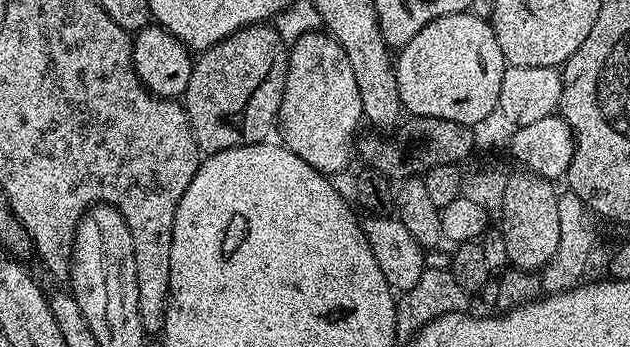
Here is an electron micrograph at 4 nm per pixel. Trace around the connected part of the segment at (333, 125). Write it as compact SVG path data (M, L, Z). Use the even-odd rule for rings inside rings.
M325 32L304 34L292 43L285 91L276 120L283 145L295 152L299 160L307 160L311 168L334 176L347 169L349 161L355 158L357 125L362 122L359 84L355 84L355 72L351 72L347 52L343 52L341 45Z

